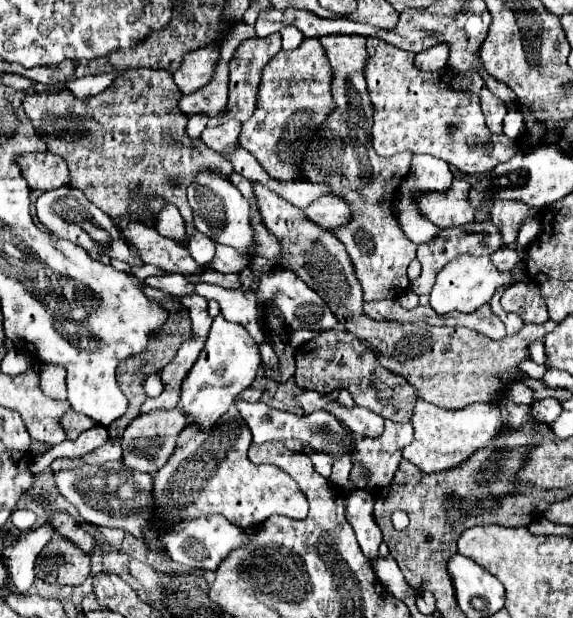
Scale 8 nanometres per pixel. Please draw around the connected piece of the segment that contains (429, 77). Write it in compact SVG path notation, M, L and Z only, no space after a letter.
M373 37L373 41L367 41L367 47L369 47L371 57L365 67L365 79L369 85L369 97L371 97L371 103L375 109L373 147L375 147L377 155L389 157L389 155L395 155L405 149L409 149L413 153L431 153L431 155L447 161L449 165L457 167L463 173L477 175L477 173L495 169L499 163L509 161L517 153L515 141L505 139L505 135L493 135L487 129L485 115L479 107L477 95L473 95L469 91L457 91L451 87L453 73L449 71L449 67L445 67L437 73L423 73L413 65L415 53L401 51L399 47L393 47L377 37Z

